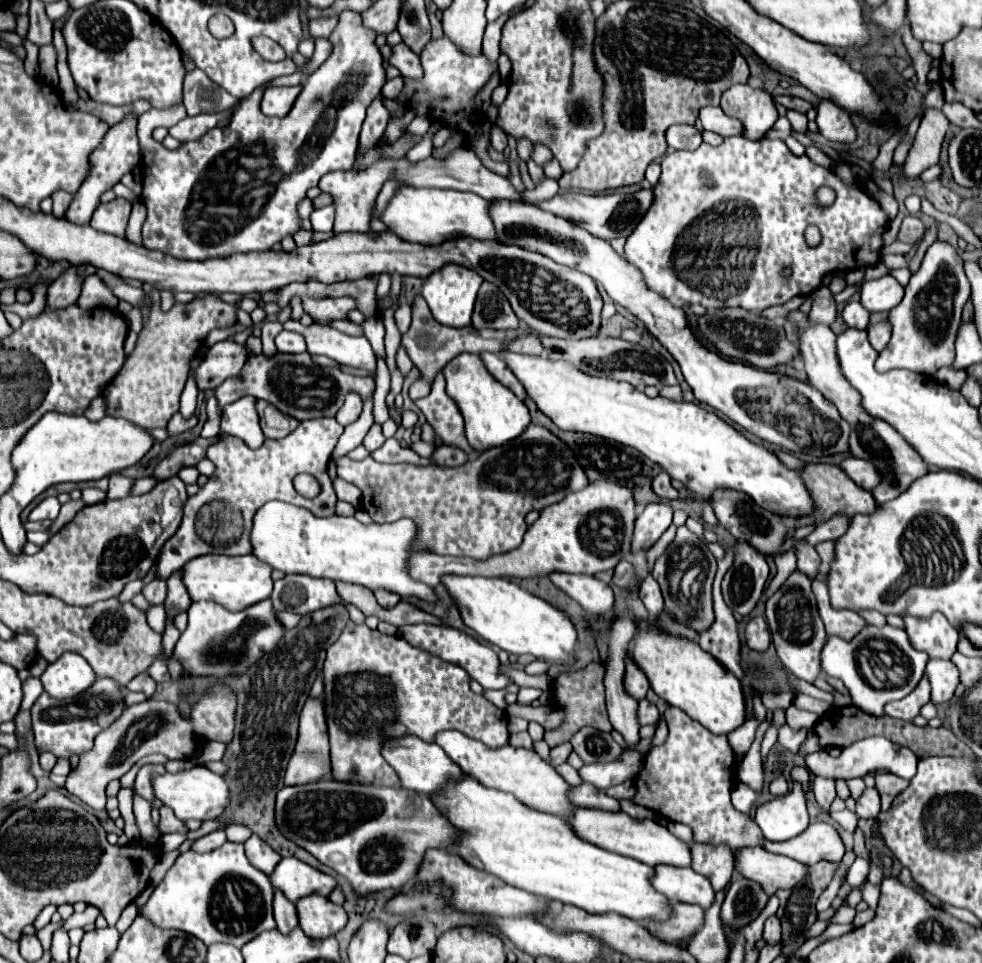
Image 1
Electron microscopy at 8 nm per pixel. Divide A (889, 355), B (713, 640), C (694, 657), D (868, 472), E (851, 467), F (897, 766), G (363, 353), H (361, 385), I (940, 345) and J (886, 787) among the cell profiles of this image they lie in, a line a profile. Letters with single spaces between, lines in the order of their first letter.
A I
B
C
D E
F
G
H
J

